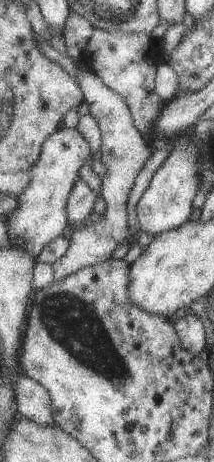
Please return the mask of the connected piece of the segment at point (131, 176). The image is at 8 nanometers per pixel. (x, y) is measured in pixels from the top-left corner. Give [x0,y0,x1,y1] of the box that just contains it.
[53,65,155,281]

